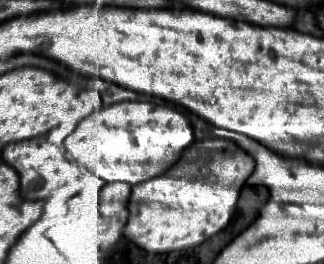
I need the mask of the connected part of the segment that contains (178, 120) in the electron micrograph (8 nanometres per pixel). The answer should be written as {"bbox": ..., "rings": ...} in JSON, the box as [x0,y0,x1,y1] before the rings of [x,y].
{"bbox":[65,103,193,185],"rings":[[[115,103],[109,107],[101,107],[87,115],[71,135],[65,139],[65,155],[71,163],[81,165],[101,177],[105,183],[127,183],[127,185],[137,185],[147,179],[153,179],[167,171],[173,163],[183,154],[183,149],[187,149],[193,143],[193,129],[187,121],[185,115],[181,115],[177,109],[167,107],[167,105],[153,105],[153,103]]]}

